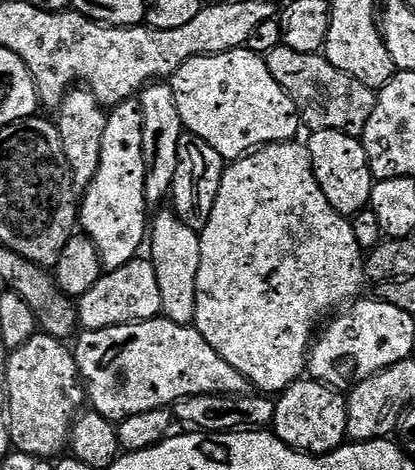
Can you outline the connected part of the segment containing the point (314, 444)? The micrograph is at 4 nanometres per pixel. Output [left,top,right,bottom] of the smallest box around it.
[272,380,347,454]

